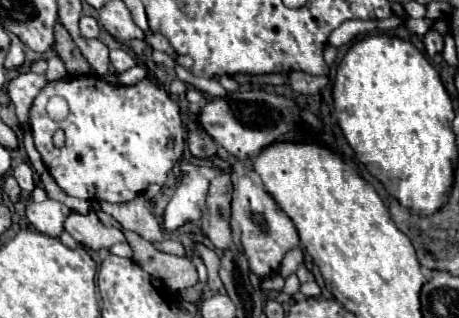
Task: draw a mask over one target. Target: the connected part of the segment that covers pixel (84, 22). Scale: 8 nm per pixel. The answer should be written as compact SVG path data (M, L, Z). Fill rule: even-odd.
M82 16L80 18L80 30L82 30L82 34L86 38L98 38L98 34L100 34L98 22L94 18L90 18L90 16Z

